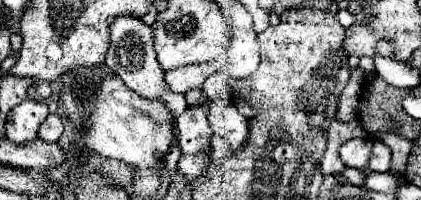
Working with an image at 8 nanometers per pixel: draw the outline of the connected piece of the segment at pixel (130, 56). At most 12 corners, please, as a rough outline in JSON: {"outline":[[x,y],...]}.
{"outline":[[138,18],[110,26],[106,66],[136,94],[160,100],[172,120],[186,98],[164,84],[152,28]]}

